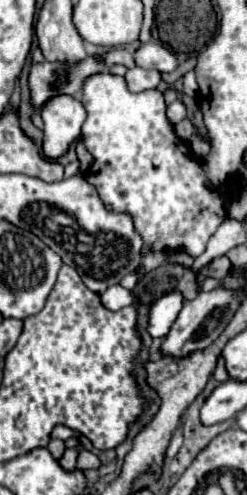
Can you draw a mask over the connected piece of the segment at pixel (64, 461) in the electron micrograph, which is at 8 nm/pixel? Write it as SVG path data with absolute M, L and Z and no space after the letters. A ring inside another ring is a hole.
M81 445L79 447L75 447L75 449L67 449L65 453L63 453L63 457L59 459L59 463L61 463L61 467L65 469L65 471L75 471L75 459L77 459L77 453L81 451Z

